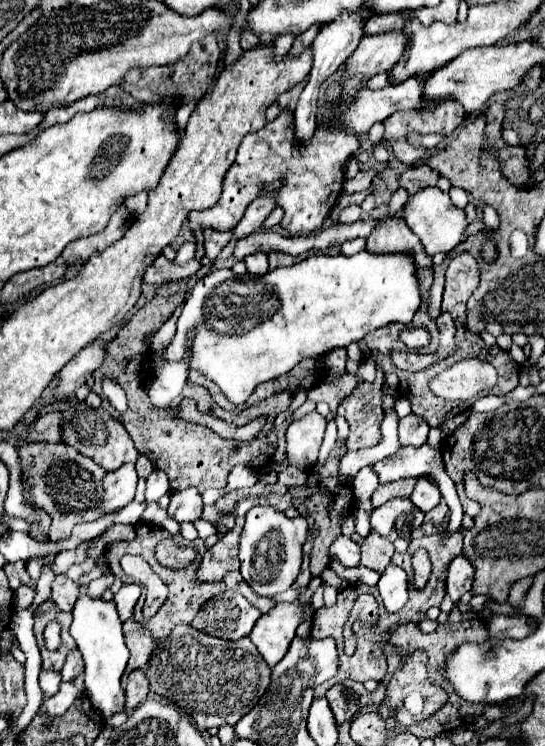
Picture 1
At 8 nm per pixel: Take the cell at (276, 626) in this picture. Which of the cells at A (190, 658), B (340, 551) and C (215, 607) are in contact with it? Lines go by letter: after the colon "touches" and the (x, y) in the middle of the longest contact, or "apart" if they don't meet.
A: touches (259, 653)
B: apart
C: touches (254, 625)

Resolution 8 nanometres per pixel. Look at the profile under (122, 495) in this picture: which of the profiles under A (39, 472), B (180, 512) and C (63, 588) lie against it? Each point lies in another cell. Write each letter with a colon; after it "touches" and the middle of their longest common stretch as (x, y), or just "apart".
A: touches (103, 494)
B: apart
C: apart

